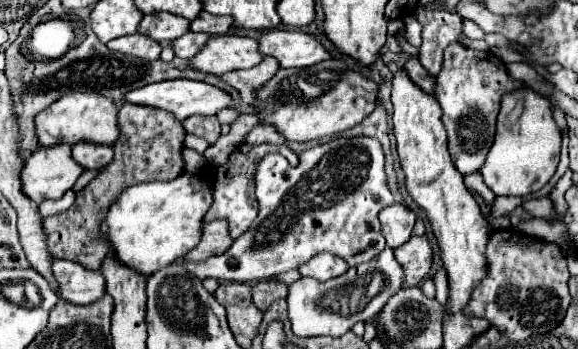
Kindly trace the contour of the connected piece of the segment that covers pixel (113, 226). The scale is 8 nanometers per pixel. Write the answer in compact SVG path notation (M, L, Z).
M183 173L167 183L139 183L125 189L117 197L99 231L109 241L109 247L121 265L127 265L143 277L149 277L181 259L199 243L203 215L211 203L211 185L193 173Z

